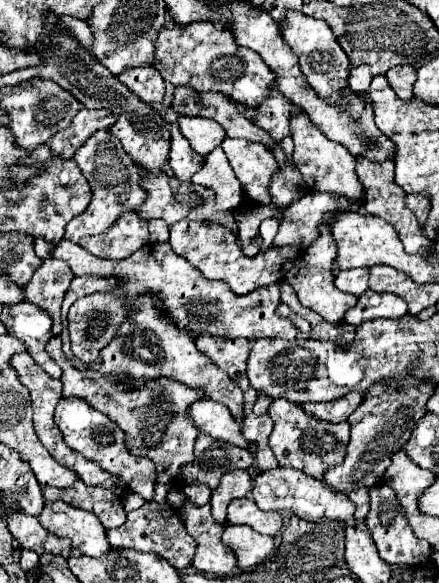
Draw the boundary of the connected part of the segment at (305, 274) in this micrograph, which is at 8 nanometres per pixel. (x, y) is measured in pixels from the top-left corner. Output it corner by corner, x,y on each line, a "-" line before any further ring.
331,213
323,217
323,221
319,225
319,237
315,239
315,243
311,243
311,247
307,247
299,255
299,259
287,271
285,281
295,289
303,307
309,307
309,309
317,311
329,323
337,323
337,321
343,319
347,309
351,309
357,303
357,297
339,291
333,283
333,279
335,279
333,277
333,261
337,257
337,247
335,247
335,241
331,237
331,221
333,221

